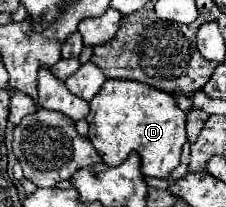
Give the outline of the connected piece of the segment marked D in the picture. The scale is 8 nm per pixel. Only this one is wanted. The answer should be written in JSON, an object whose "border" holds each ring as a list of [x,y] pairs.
{"border":[[[107,79],[101,87],[101,91],[91,101],[91,113],[87,115],[89,123],[89,141],[97,149],[97,153],[103,157],[107,165],[121,165],[131,151],[137,151],[141,155],[141,171],[147,177],[169,177],[169,173],[179,165],[181,159],[181,147],[187,141],[185,137],[185,113],[177,107],[177,101],[171,93],[165,93],[161,89],[143,85],[139,81],[129,79]]]}

